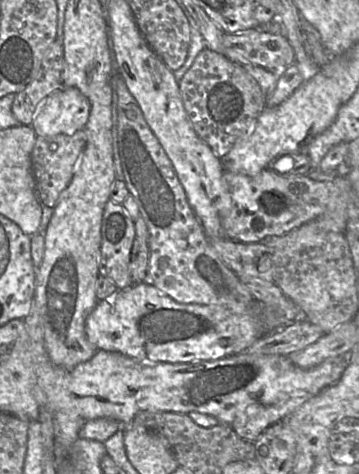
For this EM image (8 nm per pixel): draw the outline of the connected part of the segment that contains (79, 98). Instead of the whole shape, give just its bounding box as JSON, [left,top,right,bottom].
[31,87,90,137]

